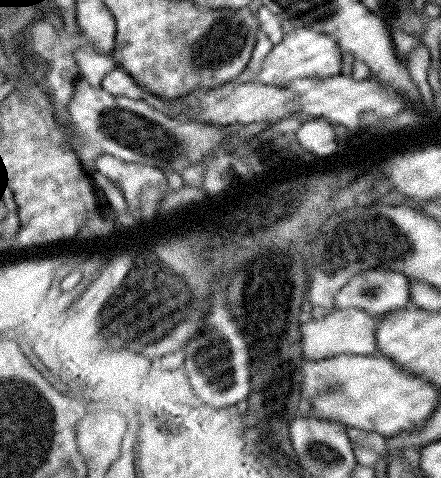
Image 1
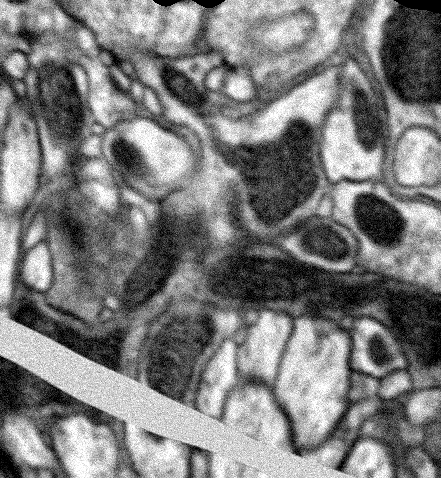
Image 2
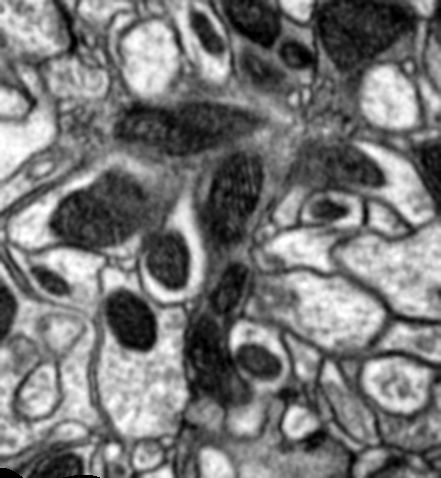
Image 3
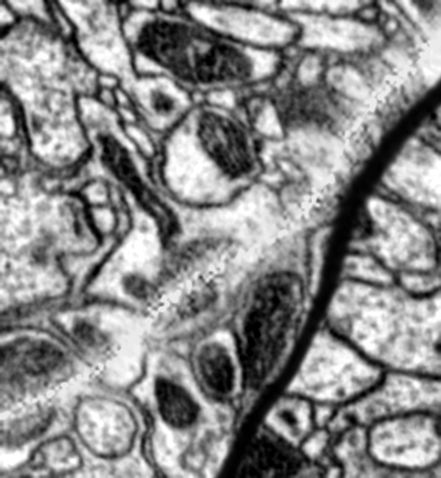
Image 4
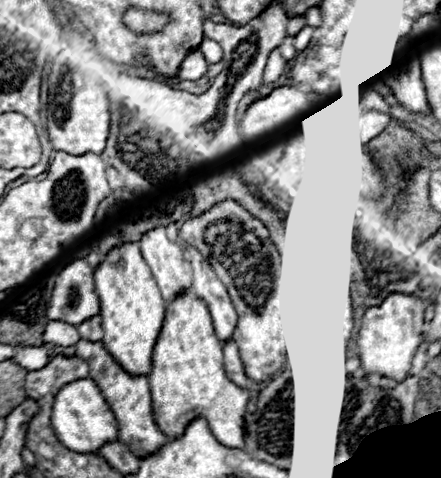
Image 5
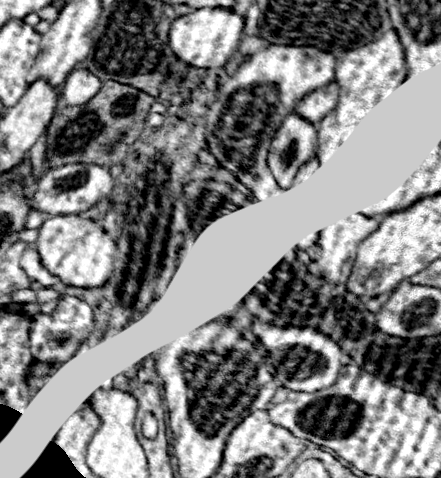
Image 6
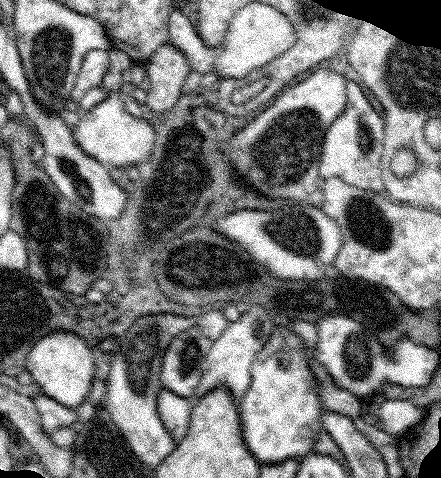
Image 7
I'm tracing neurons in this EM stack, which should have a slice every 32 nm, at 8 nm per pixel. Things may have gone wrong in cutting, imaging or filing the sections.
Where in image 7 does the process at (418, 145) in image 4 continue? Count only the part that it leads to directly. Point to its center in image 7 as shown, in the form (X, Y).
(60, 362)

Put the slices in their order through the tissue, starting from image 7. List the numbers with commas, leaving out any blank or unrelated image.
7, 3, 6, 1, 2, 5, 4

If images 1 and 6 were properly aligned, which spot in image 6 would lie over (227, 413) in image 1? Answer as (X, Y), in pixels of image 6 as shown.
(343, 375)

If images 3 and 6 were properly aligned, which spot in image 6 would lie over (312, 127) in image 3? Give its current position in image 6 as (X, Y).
(193, 118)

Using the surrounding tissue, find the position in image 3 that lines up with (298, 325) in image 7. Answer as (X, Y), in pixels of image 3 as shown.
(253, 297)

